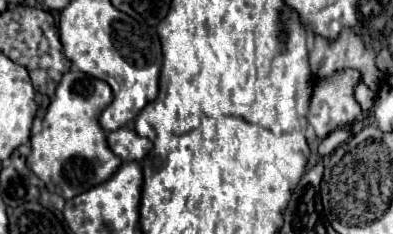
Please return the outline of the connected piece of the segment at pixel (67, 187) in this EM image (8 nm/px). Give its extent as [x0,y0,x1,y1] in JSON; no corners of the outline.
[27,68,121,200]

